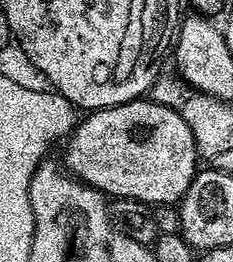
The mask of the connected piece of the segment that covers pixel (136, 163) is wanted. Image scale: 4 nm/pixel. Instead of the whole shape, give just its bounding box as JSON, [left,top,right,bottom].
[63,100,199,208]

